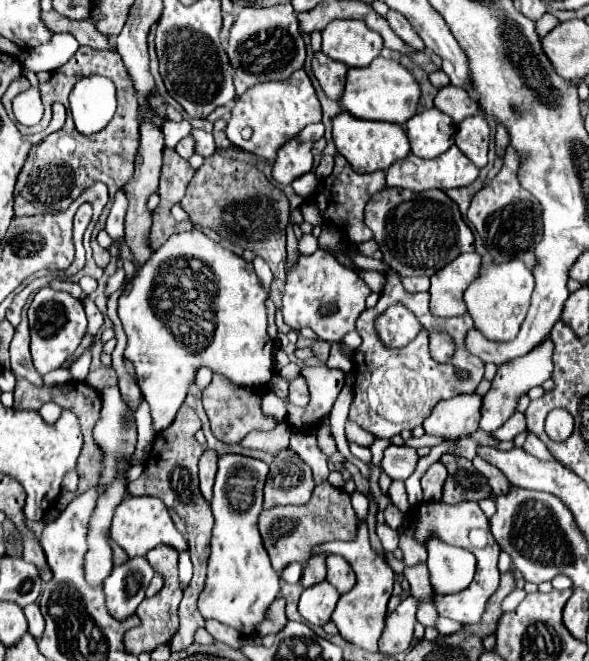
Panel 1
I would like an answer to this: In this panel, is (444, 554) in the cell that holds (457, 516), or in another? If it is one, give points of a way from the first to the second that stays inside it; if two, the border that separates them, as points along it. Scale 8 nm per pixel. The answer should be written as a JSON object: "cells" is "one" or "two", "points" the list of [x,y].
{"cells":"two","points":[[426,547],[430,540],[438,539],[448,545],[468,549],[476,557],[476,573],[469,587],[463,589],[460,593],[450,595],[434,594]]}

